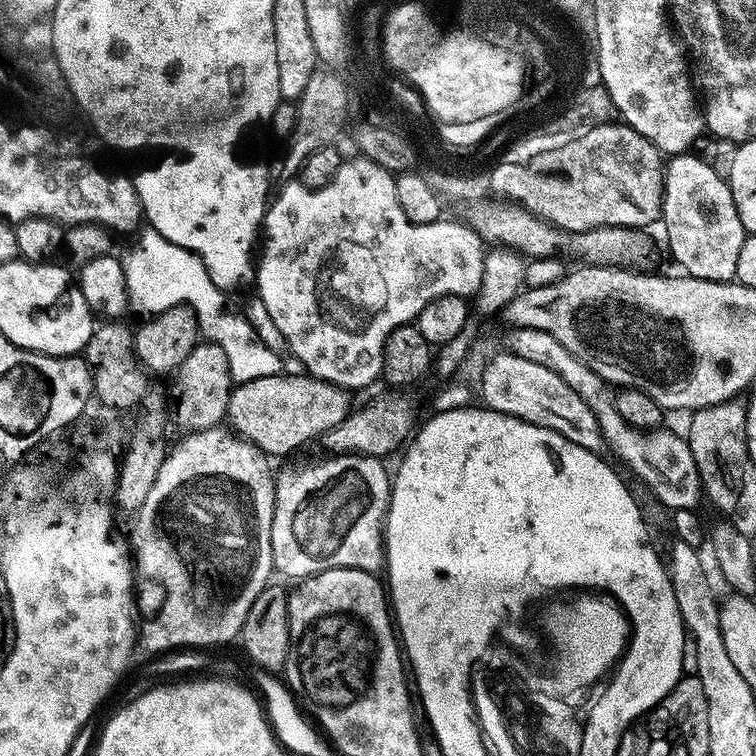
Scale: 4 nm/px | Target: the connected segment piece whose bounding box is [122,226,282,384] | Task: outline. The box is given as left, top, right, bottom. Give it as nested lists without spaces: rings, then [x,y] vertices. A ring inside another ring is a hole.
[[[151,226],[141,227],[136,238],[136,245],[122,256],[128,306],[133,313],[141,312],[141,317],[151,318],[162,310],[170,310],[170,306],[188,304],[200,323],[201,337],[207,343],[217,344],[226,350],[226,362],[230,362],[230,374],[236,384],[263,376],[275,376],[281,371],[281,353],[264,346],[245,317],[239,311],[231,312],[224,305],[225,293],[214,286],[206,266],[195,252],[174,246],[174,242],[162,238],[162,234]]]

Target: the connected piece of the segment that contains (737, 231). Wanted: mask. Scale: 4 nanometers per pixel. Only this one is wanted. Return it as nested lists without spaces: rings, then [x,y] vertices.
[[[676,154],[667,161],[664,170],[664,211],[662,225],[664,236],[668,239],[668,248],[672,256],[681,264],[683,271],[694,278],[708,279],[722,283],[735,281],[738,270],[738,254],[746,235],[742,218],[738,218],[738,206],[734,206],[734,194],[727,179],[720,176],[700,156]]]

